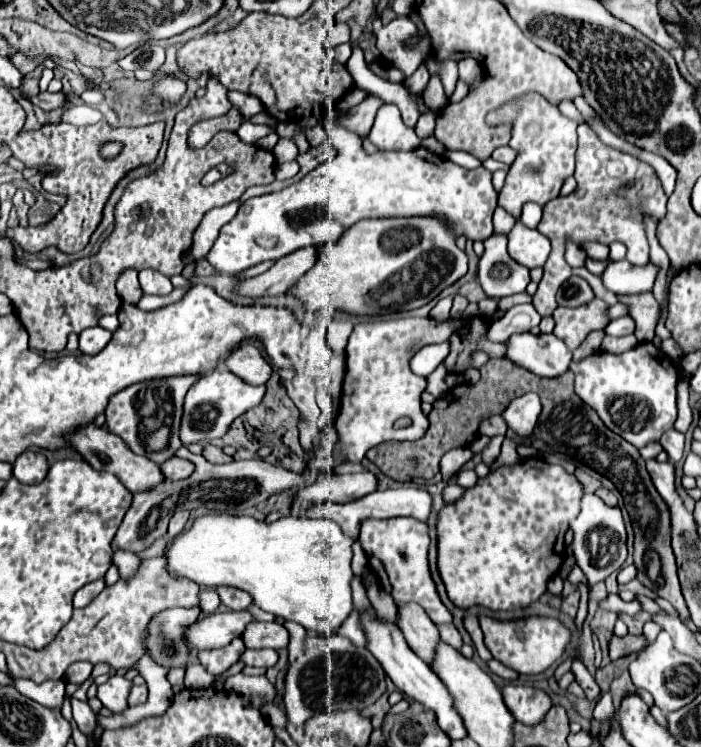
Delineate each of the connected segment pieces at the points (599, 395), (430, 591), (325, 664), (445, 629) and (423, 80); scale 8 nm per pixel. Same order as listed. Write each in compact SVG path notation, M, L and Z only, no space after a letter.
M640 342L622 354L596 352L578 362L574 360L570 370L576 374L576 394L582 402L592 406L602 422L632 446L642 448L652 440L660 440L660 436L674 426L680 372L652 342Z
M388 518L388 520L376 520L376 522L362 522L360 544L368 558L370 556L376 560L382 558L382 566L390 582L390 594L396 602L412 600L424 606L432 622L438 622L438 624L452 622L452 616L440 602L434 582L430 578L428 560L426 560L430 538L428 538L428 528L424 522L414 520L414 518Z
M310 636L306 652L290 664L284 680L284 706L288 720L302 726L308 718L336 710L364 710L386 692L386 672L366 648L356 648L348 638Z
M436 624L436 628L440 630L440 638L442 638L446 644L454 646L456 650L462 648L462 638L460 638L458 630L454 628L454 624L446 624L446 626L438 626L438 624Z
M430 54L424 56L422 64L418 66L418 70L416 70L416 72L414 72L406 82L404 82L404 86L406 86L410 92L414 92L414 94L422 94L424 86L428 84L428 78L430 78L430 72L428 72L428 68L426 68L428 58L430 58Z

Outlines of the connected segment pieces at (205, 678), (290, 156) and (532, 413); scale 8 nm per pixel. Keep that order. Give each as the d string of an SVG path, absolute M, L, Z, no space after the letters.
M201 664L190 665L185 672L184 686L188 689L209 688L218 677L208 673Z
M288 138L278 140L278 144L274 146L272 152L274 152L278 164L282 164L282 162L292 162L292 160L296 160L296 156L298 156L296 144L294 144L292 140L288 140Z
M528 392L528 394L520 396L520 398L514 398L514 400L510 402L510 406L504 410L502 416L504 416L504 420L508 422L508 428L510 428L516 436L526 438L526 436L534 430L536 420L538 420L538 416L540 416L540 410L542 410L542 406L540 406L538 394Z

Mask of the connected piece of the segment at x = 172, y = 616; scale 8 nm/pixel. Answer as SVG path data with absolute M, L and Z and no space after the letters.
M170 608L156 614L146 630L146 654L160 666L186 668L190 664L190 650L184 642L184 626L190 626L198 618L198 608Z

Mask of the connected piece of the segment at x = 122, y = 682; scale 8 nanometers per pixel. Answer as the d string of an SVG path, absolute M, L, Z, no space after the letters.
M112 676L106 684L98 686L98 700L112 714L122 714L128 708L128 692L132 682L124 676Z

